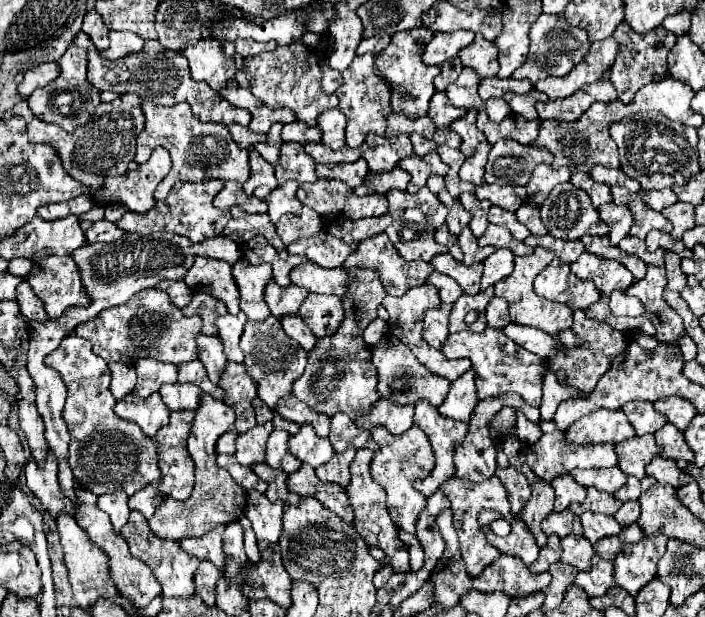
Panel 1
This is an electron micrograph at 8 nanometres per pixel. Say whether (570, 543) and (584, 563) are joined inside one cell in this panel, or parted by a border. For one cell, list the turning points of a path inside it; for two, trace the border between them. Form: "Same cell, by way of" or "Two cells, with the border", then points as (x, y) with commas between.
Same cell, by way of (581, 563)

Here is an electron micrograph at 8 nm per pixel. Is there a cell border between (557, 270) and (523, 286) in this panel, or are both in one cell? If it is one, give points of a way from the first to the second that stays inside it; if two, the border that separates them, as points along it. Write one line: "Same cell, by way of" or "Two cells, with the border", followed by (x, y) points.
Two cells, with the border (555, 257), (551, 264), (544, 270), (541, 270), (535, 278), (534, 291), (540, 297), (565, 304), (565, 306), (574, 311)

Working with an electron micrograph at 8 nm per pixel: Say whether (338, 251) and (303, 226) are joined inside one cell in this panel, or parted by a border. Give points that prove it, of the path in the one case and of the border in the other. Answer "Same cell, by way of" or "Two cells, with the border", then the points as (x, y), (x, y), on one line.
Two cells, with the border (286, 247), (289, 246), (289, 244), (296, 242), (299, 238), (310, 238), (311, 236), (318, 234), (319, 232), (321, 232), (322, 229), (325, 228)

